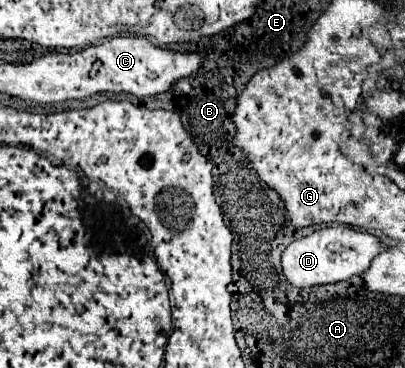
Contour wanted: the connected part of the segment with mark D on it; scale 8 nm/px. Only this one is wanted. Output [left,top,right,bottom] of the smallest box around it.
[280,226,384,288]

